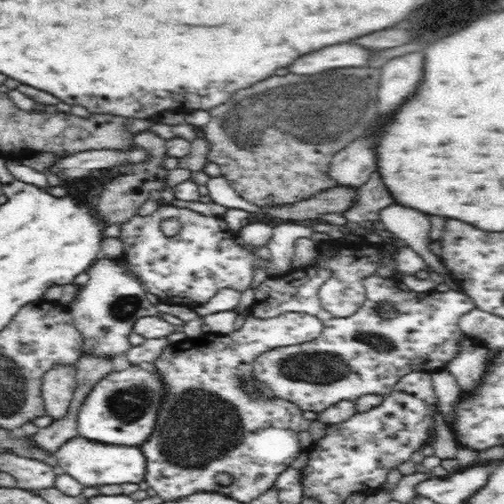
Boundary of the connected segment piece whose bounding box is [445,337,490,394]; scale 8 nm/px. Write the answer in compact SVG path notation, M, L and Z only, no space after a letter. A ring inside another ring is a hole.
M467 337L460 342L460 352L446 364L455 376L458 393L473 394L482 386L485 374L484 359L490 350Z

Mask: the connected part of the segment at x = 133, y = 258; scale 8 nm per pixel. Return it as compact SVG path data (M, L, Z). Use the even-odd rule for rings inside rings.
M171 204L160 205L158 210L146 216L136 213L119 226L120 233L116 238L122 242L120 256L139 276L147 292L157 296L161 304L187 307L206 304L222 288L238 292L248 290L256 270L267 273L268 259L264 258L263 251L257 249L254 253L246 248L220 217ZM170 217L178 218L182 223L182 229L172 237L160 231L160 221Z

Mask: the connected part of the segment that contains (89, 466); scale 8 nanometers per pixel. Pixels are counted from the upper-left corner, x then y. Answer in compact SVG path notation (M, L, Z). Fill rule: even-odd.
M80 436L72 438L52 453L53 464L60 473L76 478L80 484L87 486L104 486L104 484L139 483L145 480L145 455L137 446L114 446L101 442L86 440Z

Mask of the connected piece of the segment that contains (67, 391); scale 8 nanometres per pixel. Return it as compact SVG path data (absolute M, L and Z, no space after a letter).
M52 365L46 369L41 382L45 413L60 418L68 410L77 387L75 365Z

